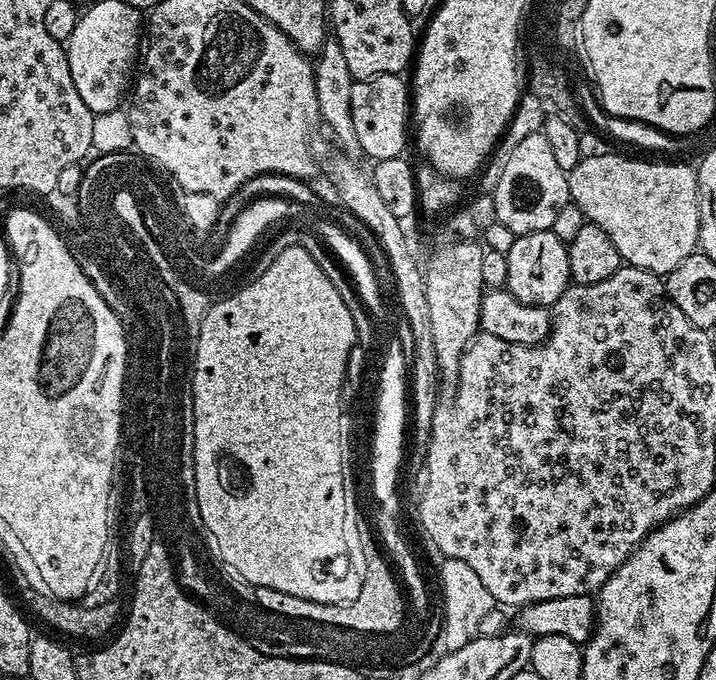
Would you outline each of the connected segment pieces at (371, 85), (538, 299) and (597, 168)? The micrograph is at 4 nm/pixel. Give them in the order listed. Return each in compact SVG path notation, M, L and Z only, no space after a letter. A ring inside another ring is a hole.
M382 74L369 80L358 80L350 90L350 115L354 118L354 131L362 142L364 156L375 162L382 158L394 158L405 151L404 143L410 140L410 88L404 85L403 75Z
M551 230L547 232L531 232L525 236L517 236L514 246L510 246L508 254L508 282L506 291L514 294L518 302L533 304L539 308L551 309L562 298L562 294L570 286L570 262L568 261L568 245L560 240Z
M604 152L601 156L585 155L578 162L578 166L574 166L574 170L570 170L567 174L568 194L571 203L579 206L587 223L597 224L602 230L606 230L610 242L614 242L621 261L625 265L641 268L647 272L666 274L670 270L674 270L674 266L678 266L678 262L682 262L682 258L686 258L690 253L697 251L700 243L700 191L698 190L698 182L696 181L696 168L693 165L651 164L648 160L631 160L628 156L615 156L612 152Z

